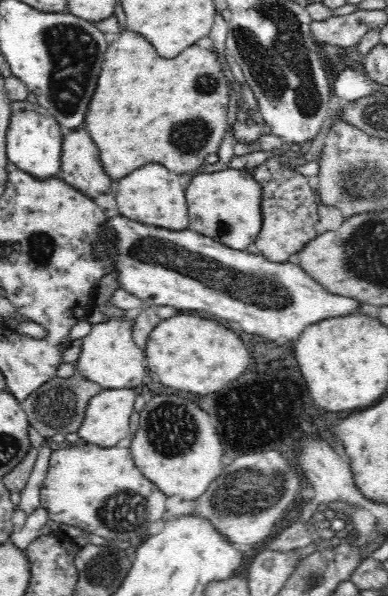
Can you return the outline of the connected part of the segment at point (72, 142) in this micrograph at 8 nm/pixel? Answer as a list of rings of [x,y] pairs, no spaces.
[[[86,129],[70,130],[61,144],[61,174],[67,185],[95,199],[106,194],[113,184],[99,164],[99,150]]]

